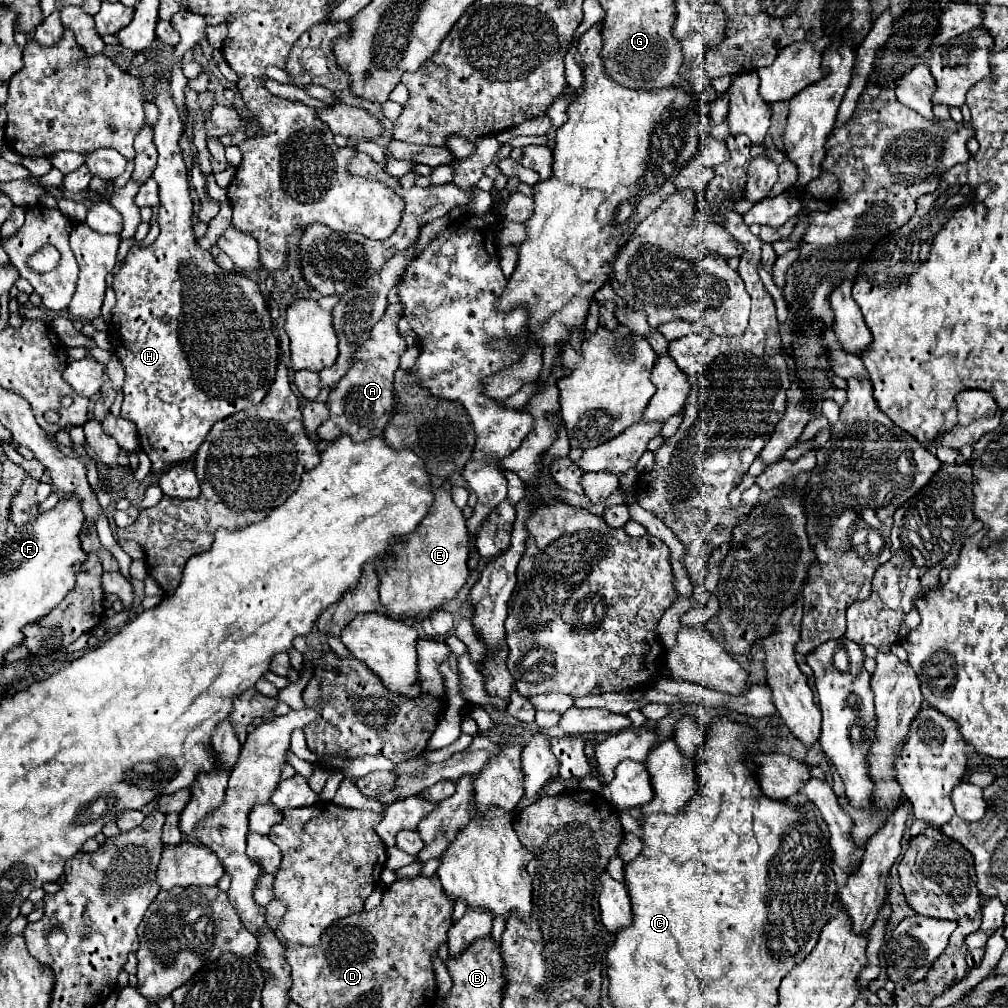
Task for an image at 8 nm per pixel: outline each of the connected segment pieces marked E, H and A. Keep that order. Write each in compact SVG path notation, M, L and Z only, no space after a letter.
M437 487L435 493L435 507L431 507L427 519L423 519L419 531L415 531L415 535L403 543L403 551L399 551L399 563L381 575L381 605L393 619L415 621L437 611L457 595L469 575L465 517L455 507L447 491Z
M159 81L155 85L155 105L161 113L155 125L155 147L159 151L159 161L153 171L153 179L159 183L161 197L157 215L161 233L147 247L133 245L121 271L113 277L117 303L113 307L107 337L111 351L121 359L127 375L123 385L121 417L135 423L139 445L153 463L151 473L165 473L179 461L195 455L217 421L257 405L267 395L275 379L279 349L271 331L267 301L257 283L237 271L221 269L213 261L213 255L205 251L193 235L193 201L189 197L187 167L179 149L183 123L175 103L171 101L169 81Z
M389 305L383 319L371 329L371 339L355 353L355 365L347 375L335 385L329 395L329 419L323 421L317 429L319 439L335 441L339 433L351 435L355 441L363 441L383 433L387 419L391 417L395 395L393 395L393 373L399 367L399 357L407 349L405 339L399 335L397 323L403 315L403 305Z

